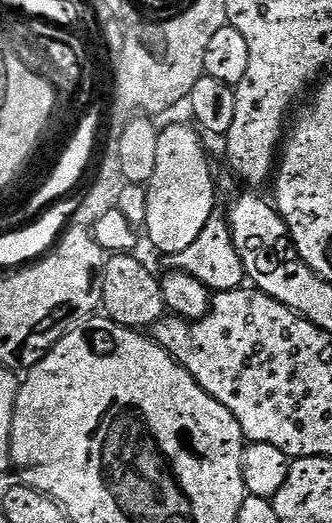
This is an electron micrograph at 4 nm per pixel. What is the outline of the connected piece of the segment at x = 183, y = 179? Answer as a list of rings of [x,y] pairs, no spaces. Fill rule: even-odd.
[[[191,124],[188,125],[168,125],[159,130],[158,159],[154,163],[154,175],[146,186],[146,223],[142,229],[148,232],[149,243],[165,255],[186,251],[186,247],[202,235],[202,227],[206,227],[208,220],[217,212],[212,165],[200,142],[201,134]]]

